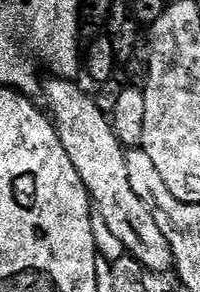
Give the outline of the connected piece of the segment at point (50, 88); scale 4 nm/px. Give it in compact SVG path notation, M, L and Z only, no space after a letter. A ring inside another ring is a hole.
M52 80L44 82L43 97L49 100L48 112L57 126L63 151L67 151L67 159L75 163L75 171L79 171L79 179L83 179L95 210L103 215L111 233L122 243L128 256L134 257L148 272L169 273L174 264L167 235L159 231L153 210L143 199L139 199L139 195L135 195L131 179L127 179L127 149L119 143L112 120L96 105L89 93L85 94L76 85L76 80Z

